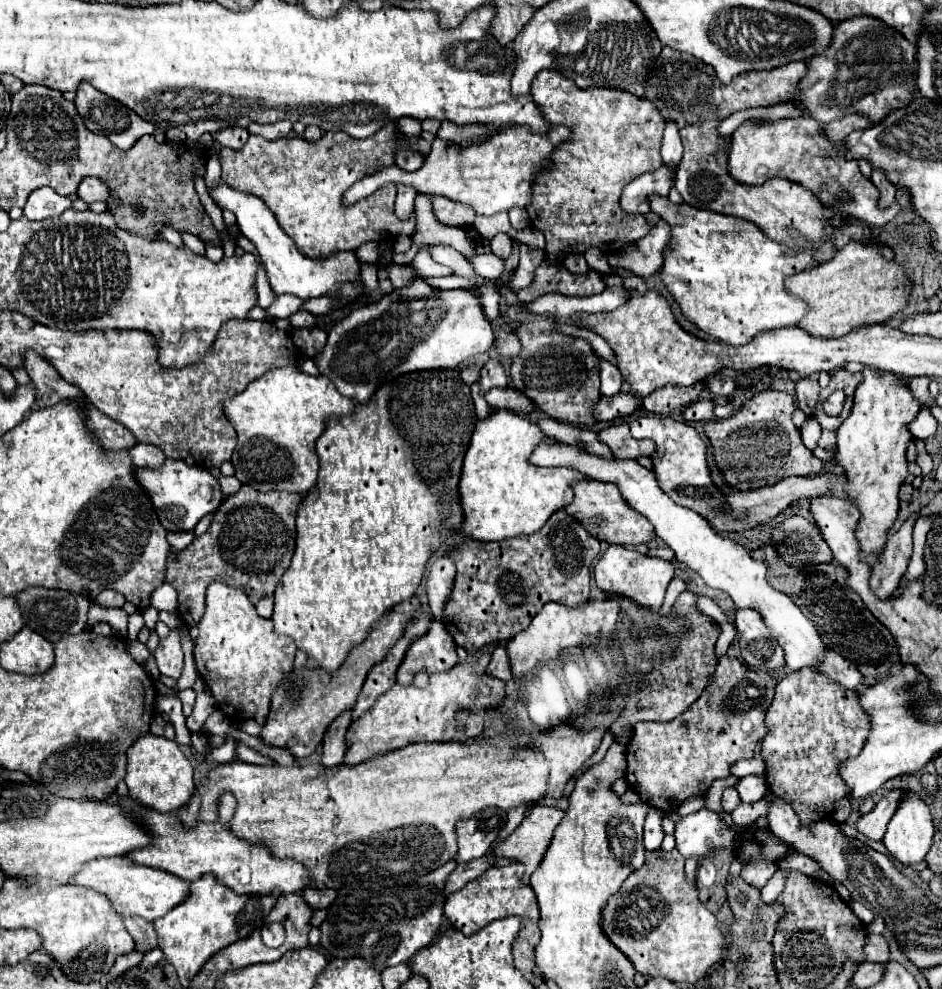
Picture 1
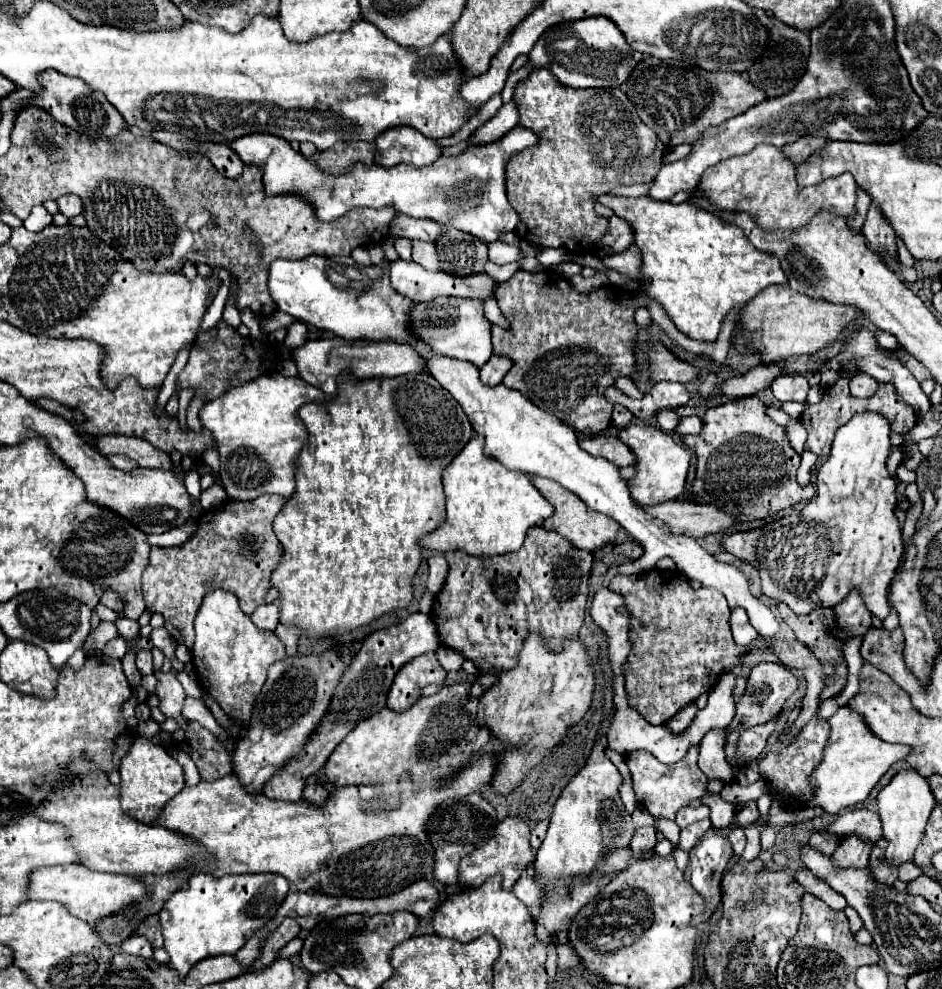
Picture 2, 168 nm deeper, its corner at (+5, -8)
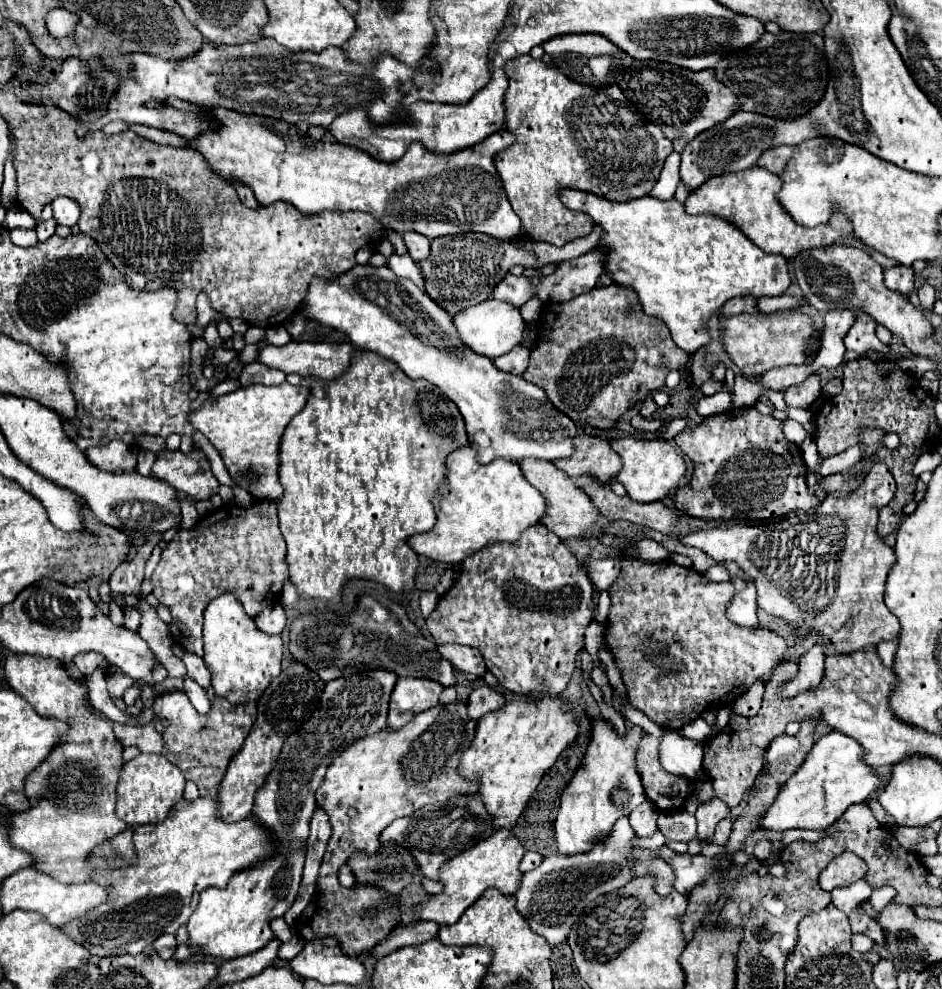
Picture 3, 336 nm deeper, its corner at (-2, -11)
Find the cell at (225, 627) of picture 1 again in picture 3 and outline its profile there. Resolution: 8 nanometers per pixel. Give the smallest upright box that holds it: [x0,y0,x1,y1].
[202,593,284,705]

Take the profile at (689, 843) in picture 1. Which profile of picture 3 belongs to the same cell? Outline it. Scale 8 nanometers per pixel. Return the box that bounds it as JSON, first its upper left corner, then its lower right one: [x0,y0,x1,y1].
[696,797,730,839]

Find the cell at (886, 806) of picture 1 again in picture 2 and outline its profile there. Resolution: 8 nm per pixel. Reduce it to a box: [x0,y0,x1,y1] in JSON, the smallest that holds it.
[833,834,873,868]

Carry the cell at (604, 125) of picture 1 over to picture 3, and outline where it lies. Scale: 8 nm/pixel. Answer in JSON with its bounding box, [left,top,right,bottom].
[494,55,672,247]

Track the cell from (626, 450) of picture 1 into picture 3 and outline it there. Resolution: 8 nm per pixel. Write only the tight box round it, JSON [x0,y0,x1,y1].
[554,433,622,485]

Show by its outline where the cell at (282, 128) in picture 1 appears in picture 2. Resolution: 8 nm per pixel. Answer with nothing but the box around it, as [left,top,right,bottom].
[231,126,539,242]

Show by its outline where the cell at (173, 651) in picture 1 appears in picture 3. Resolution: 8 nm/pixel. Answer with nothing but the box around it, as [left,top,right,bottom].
[152,691,256,799]

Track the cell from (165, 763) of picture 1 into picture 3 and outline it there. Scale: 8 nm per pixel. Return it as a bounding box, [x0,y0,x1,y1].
[116,753,184,825]

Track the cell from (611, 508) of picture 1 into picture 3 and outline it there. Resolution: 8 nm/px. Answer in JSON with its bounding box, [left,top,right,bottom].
[518,459,600,539]

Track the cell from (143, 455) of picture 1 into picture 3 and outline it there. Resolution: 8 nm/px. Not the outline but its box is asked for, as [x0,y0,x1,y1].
[84,441,136,471]

